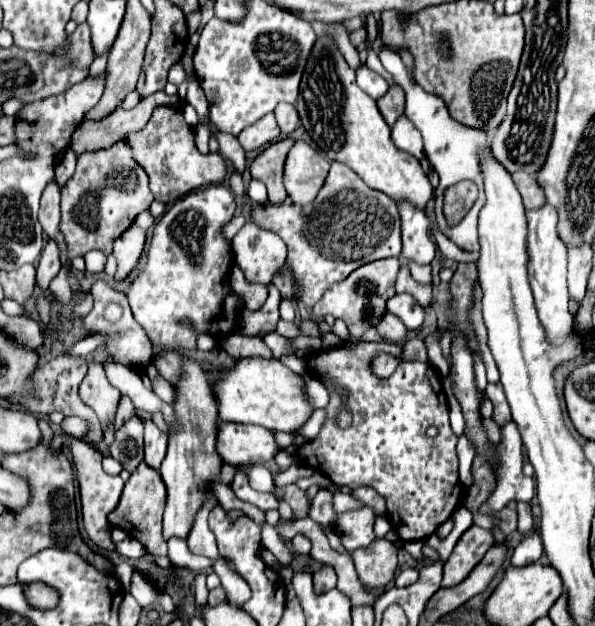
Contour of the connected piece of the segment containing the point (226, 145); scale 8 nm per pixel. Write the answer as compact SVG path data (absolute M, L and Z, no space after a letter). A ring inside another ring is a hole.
M217 132L215 136L219 140L221 156L229 158L233 162L233 166L237 168L237 172L243 174L245 172L245 150L241 148L239 140L235 136L231 136L231 134L225 134L225 132Z

